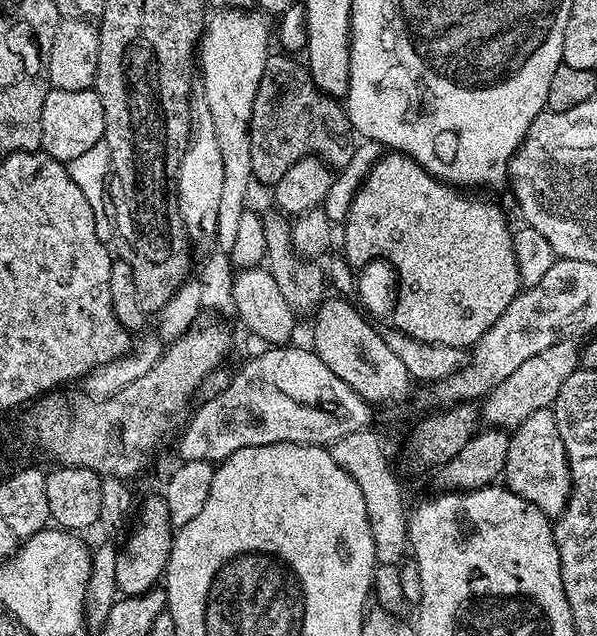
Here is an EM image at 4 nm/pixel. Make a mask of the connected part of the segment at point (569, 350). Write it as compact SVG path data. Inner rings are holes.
M562 339L520 364L511 375L486 394L479 405L479 417L486 426L512 431L540 409L548 409L559 395L559 387L579 367L579 345L576 340Z

